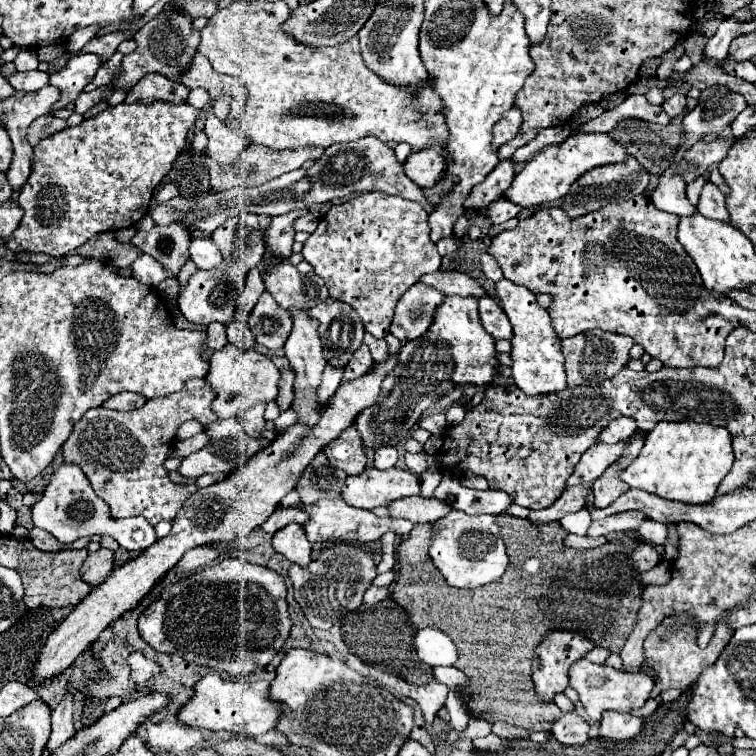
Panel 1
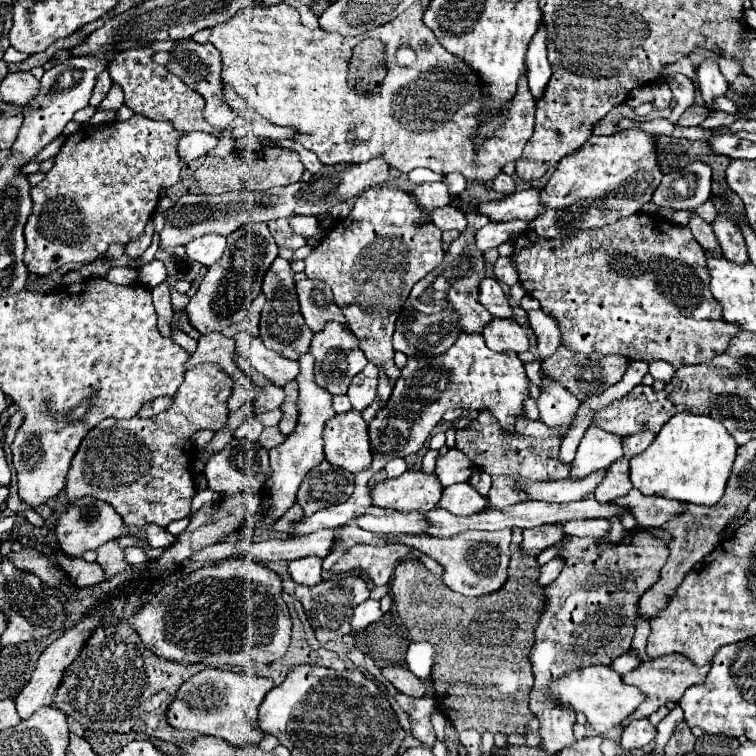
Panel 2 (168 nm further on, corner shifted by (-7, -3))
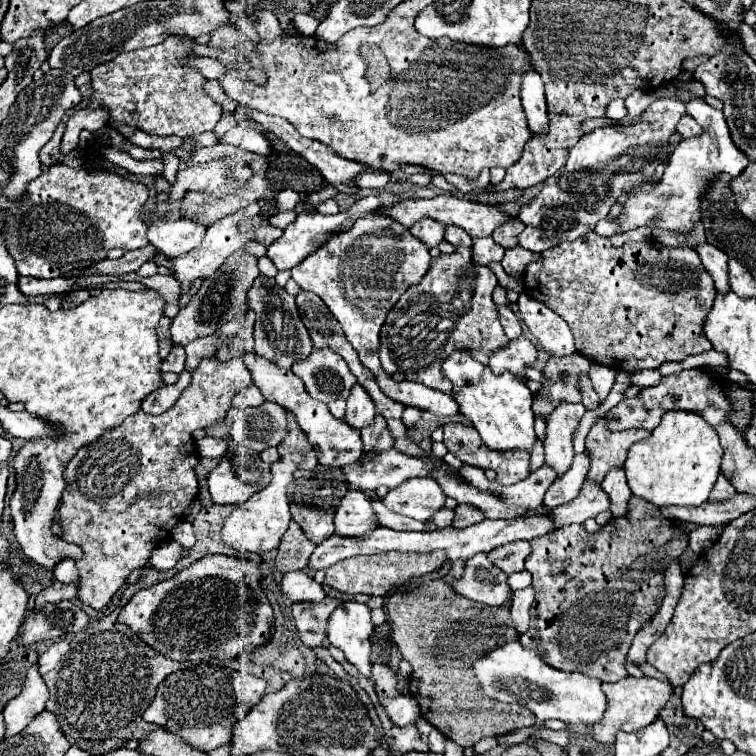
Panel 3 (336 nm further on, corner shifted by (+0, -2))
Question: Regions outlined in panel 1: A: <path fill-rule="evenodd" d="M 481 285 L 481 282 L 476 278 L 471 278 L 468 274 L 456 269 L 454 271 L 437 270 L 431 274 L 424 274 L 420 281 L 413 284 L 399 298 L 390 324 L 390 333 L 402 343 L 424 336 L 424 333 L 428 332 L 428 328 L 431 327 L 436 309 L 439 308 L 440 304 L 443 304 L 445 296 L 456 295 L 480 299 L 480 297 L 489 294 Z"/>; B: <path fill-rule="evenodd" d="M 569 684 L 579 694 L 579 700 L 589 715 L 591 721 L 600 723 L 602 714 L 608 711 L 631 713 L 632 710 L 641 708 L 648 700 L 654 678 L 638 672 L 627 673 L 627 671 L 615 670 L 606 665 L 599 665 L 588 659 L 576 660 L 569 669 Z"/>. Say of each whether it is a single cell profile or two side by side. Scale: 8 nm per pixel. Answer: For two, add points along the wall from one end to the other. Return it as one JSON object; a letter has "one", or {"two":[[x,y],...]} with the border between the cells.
{"A":{"two":[[420,281],[435,287],[445,295]]},"B":"one"}

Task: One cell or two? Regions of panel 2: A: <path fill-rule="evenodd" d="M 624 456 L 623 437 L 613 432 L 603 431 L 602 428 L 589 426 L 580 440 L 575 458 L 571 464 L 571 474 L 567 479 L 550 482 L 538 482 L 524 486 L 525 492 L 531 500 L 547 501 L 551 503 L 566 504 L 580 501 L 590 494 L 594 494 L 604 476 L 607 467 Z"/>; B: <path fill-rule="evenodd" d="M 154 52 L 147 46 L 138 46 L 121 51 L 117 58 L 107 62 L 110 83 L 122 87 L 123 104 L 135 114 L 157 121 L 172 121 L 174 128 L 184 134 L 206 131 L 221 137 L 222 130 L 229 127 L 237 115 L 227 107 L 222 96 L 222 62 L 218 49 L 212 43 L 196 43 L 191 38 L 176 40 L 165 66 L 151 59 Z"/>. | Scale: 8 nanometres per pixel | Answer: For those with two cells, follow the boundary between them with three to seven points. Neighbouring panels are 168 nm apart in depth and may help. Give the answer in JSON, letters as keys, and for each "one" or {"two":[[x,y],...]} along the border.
{"A":{"two":[[606,468],[597,468],[582,477],[569,477]]},"B":{"two":[[165,65],[165,68],[171,74],[177,76],[203,99],[203,117],[220,132]]}}

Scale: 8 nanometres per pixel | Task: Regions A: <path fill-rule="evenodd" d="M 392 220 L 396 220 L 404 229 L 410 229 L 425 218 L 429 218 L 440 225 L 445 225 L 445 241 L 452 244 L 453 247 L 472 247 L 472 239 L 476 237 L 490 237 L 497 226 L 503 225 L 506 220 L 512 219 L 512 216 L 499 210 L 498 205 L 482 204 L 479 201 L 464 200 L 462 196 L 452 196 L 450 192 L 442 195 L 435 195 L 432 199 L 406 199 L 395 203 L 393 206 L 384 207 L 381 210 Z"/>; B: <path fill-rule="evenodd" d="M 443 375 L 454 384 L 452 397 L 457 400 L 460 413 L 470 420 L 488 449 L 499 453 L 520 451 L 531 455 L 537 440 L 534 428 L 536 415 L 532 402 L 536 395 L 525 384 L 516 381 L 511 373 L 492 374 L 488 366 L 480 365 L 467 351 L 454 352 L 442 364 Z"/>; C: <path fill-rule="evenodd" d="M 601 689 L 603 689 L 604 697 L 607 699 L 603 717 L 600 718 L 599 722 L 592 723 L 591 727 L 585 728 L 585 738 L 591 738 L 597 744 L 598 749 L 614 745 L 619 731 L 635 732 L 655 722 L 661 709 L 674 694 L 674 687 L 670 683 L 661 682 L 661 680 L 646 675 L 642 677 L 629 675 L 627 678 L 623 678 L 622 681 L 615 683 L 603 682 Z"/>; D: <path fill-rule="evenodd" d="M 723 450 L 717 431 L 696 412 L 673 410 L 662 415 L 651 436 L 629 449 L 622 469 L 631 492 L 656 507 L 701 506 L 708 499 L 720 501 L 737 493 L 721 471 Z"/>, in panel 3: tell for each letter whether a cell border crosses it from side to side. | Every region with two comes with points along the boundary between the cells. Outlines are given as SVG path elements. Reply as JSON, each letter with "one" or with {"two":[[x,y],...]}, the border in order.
{"A":{"two":[[445,226],[457,225],[472,238]]},"B":"one","C":"one","D":{"two":[[721,473],[712,485],[712,489],[709,492],[710,498]]}}

